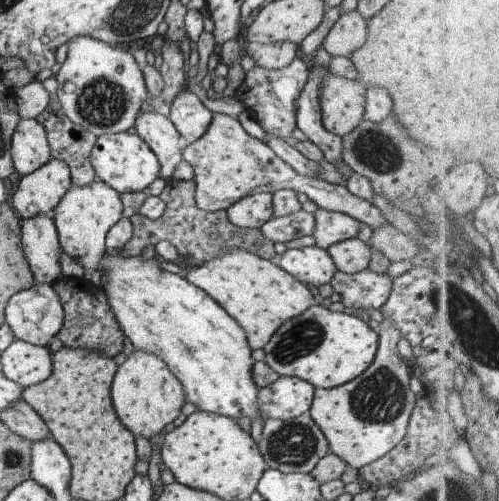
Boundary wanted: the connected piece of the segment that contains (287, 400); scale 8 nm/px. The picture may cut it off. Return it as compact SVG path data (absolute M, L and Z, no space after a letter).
M279 377L269 386L259 389L259 412L263 420L291 420L309 413L315 387L297 377Z

